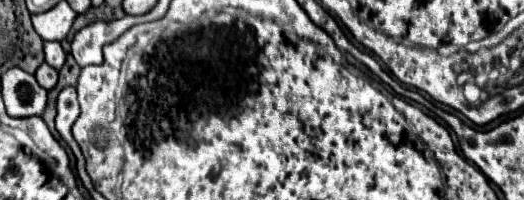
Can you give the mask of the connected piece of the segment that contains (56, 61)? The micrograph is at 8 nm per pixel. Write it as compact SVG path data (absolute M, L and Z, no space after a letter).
M43 42L43 52L45 52L45 62L53 68L61 68L65 64L65 52L59 42Z

